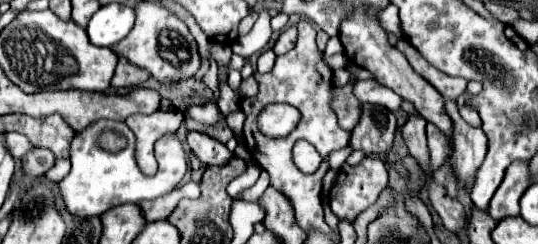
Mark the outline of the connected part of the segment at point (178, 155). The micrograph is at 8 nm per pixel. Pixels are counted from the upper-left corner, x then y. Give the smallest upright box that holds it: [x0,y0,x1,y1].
[59,120,188,218]

